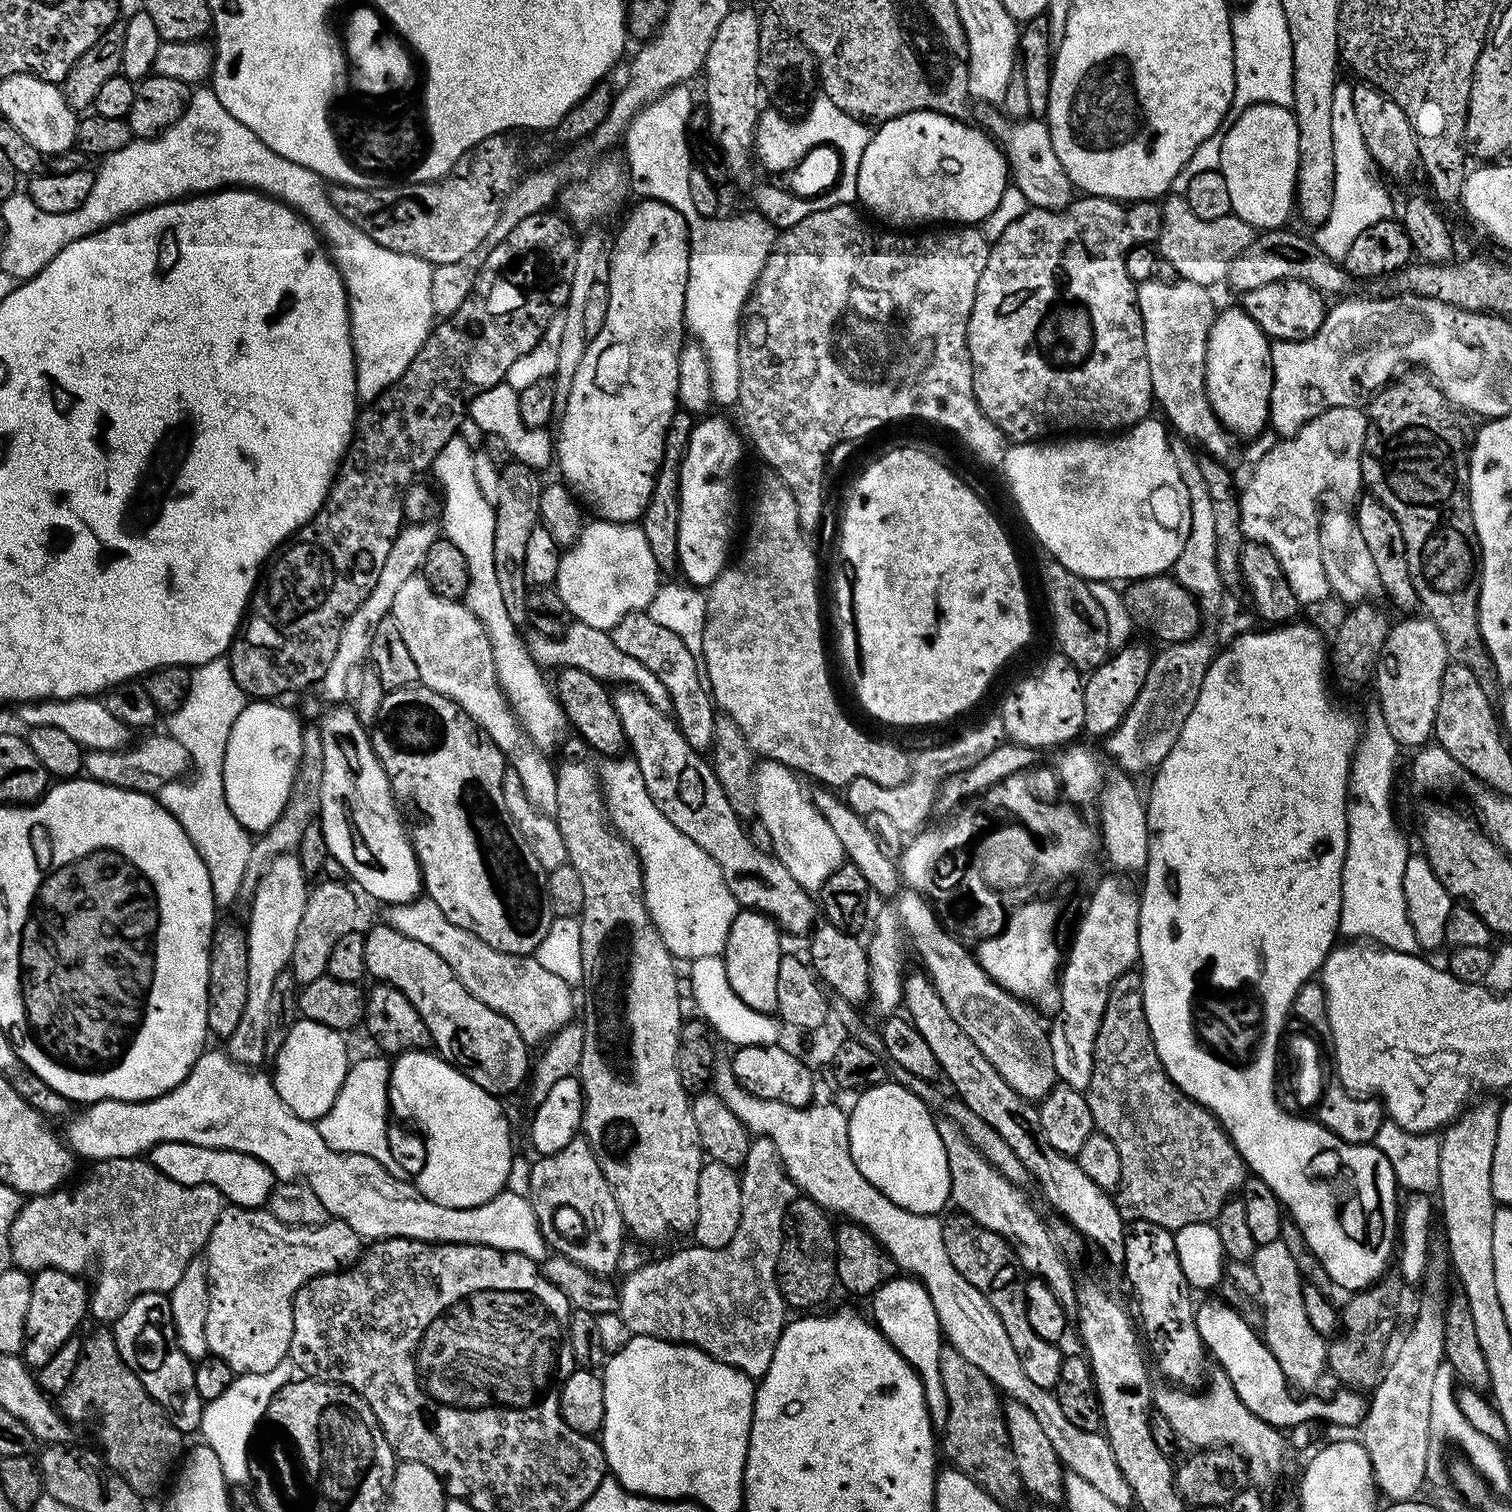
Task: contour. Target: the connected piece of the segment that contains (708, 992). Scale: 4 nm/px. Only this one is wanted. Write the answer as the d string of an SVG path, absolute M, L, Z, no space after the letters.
M721 955L705 956L700 961L700 968L702 968L702 982L700 978L700 986L695 987L692 1000L699 1010L697 1013L705 1020L715 1035L717 1033L720 1037L732 1042L732 1045L741 1047L775 1044L779 1041L779 1021L773 1015L760 1013L750 1008L734 994L730 982L728 982Z

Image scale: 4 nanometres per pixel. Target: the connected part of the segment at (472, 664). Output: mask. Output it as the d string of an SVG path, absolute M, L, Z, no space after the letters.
M423 574L406 578L394 598L390 613L414 666L418 666L419 683L450 698L491 738L504 755L507 767L522 778L526 798L539 812L555 813L558 806L558 782L553 761L544 757L545 749L529 738L522 725L516 721L511 706L500 689L494 670L492 643L484 624L460 600L442 598L426 582Z

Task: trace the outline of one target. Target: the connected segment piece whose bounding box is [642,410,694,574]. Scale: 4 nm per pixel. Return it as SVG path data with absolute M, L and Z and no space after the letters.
M677 410L668 427L660 471L656 474L654 490L650 494L650 502L642 517L642 527L646 534L646 540L650 542L650 550L653 551L660 571L664 574L672 571L675 573L678 568L676 543L678 542L678 526L680 525L680 476L693 427L693 413Z

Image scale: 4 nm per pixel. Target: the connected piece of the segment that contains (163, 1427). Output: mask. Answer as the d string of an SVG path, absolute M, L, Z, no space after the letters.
M104 1326L97 1328L100 1328L97 1332L83 1337L76 1369L69 1384L58 1396L58 1407L64 1419L73 1425L82 1423L96 1408L97 1414L100 1415L100 1428L104 1431L104 1437L100 1440L101 1446L99 1445L102 1449L103 1463L121 1476L130 1486L130 1490L134 1490L142 1498L148 1498L155 1492L162 1491L164 1483L168 1480L168 1475L170 1475L169 1480L173 1475L182 1456L182 1448L180 1452L182 1434L176 1427L167 1422L156 1424L156 1416L158 1420L157 1401L150 1398L148 1391L140 1385L140 1378L135 1376L122 1362L111 1331Z

